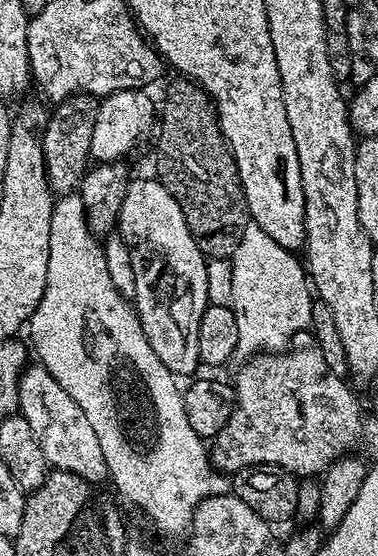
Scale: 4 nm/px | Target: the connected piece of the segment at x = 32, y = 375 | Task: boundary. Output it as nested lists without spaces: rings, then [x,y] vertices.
[[[42,364],[28,365],[19,378],[18,413],[29,420],[29,428],[33,428],[33,436],[37,436],[41,452],[45,452],[48,467],[73,472],[92,484],[108,481],[107,465],[101,456],[101,443],[89,425],[89,419],[85,417],[85,412],[81,412],[81,408],[77,408],[77,400],[73,400],[73,396],[69,396],[69,392],[65,392],[57,380],[53,380]]]

